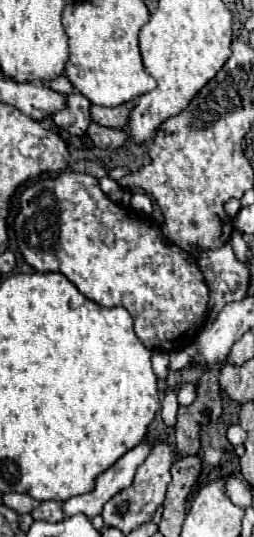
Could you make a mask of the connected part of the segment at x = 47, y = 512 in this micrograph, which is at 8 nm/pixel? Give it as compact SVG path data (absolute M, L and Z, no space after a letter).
M43 501L37 509L31 511L33 519L43 519L43 521L61 521L65 517L63 513L63 503L61 501Z

